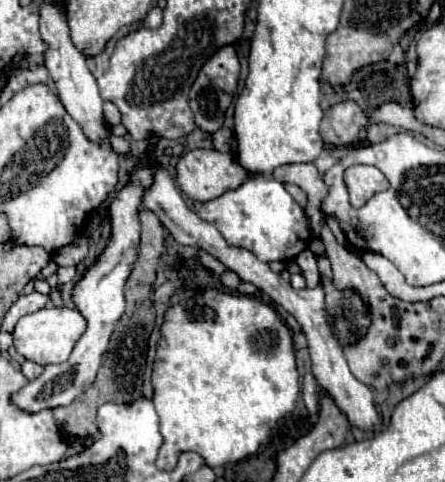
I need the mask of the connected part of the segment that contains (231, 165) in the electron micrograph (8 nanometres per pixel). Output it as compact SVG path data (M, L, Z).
M207 148L191 150L183 154L177 162L177 182L181 190L195 202L207 202L219 198L221 194L239 188L249 178L251 178L249 170L245 170L233 154L221 154L217 150L207 150Z

